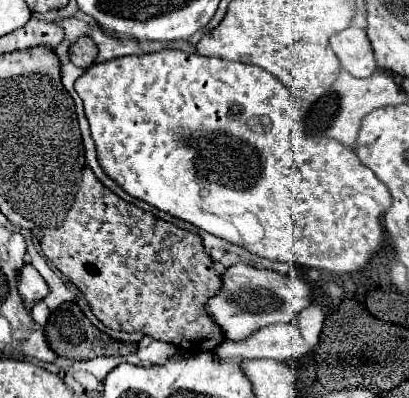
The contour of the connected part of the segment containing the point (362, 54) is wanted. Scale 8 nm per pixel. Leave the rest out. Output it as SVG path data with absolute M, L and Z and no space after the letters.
M349 26L331 36L331 48L337 54L341 68L355 78L367 78L377 70L371 42L361 28Z

